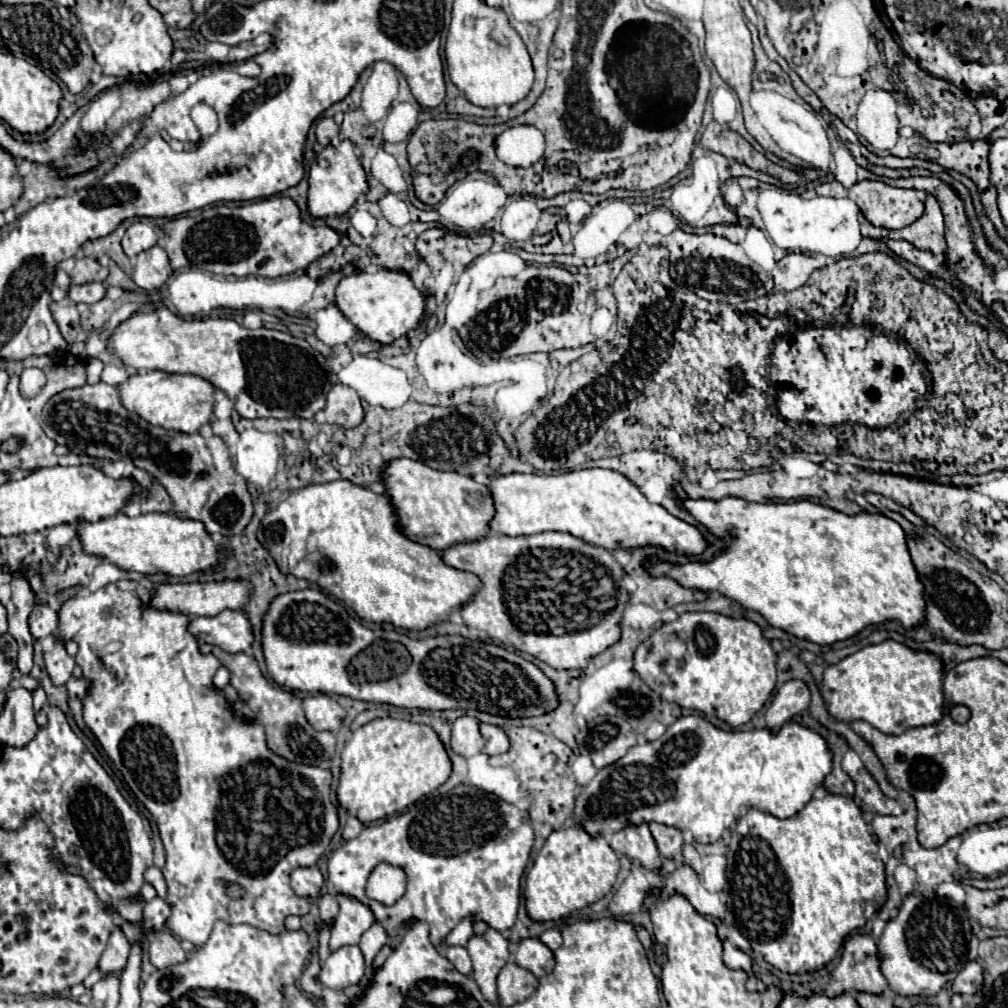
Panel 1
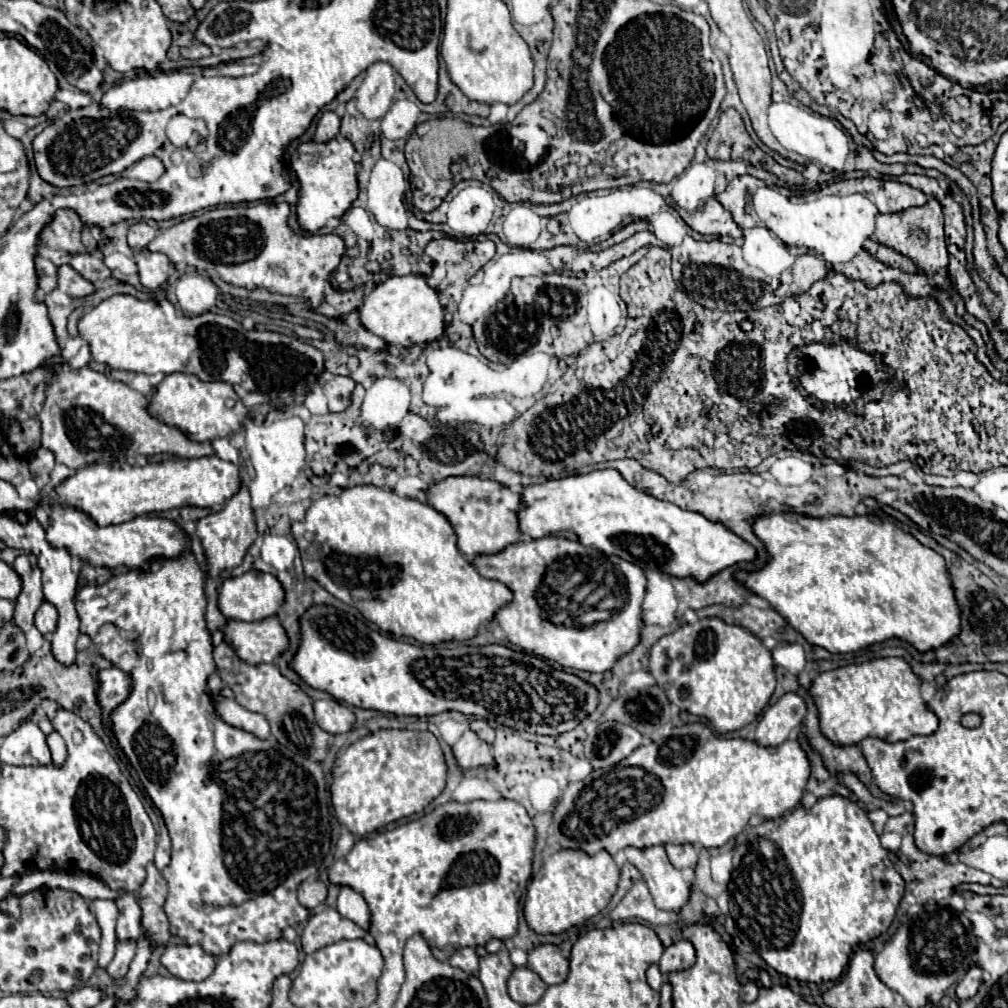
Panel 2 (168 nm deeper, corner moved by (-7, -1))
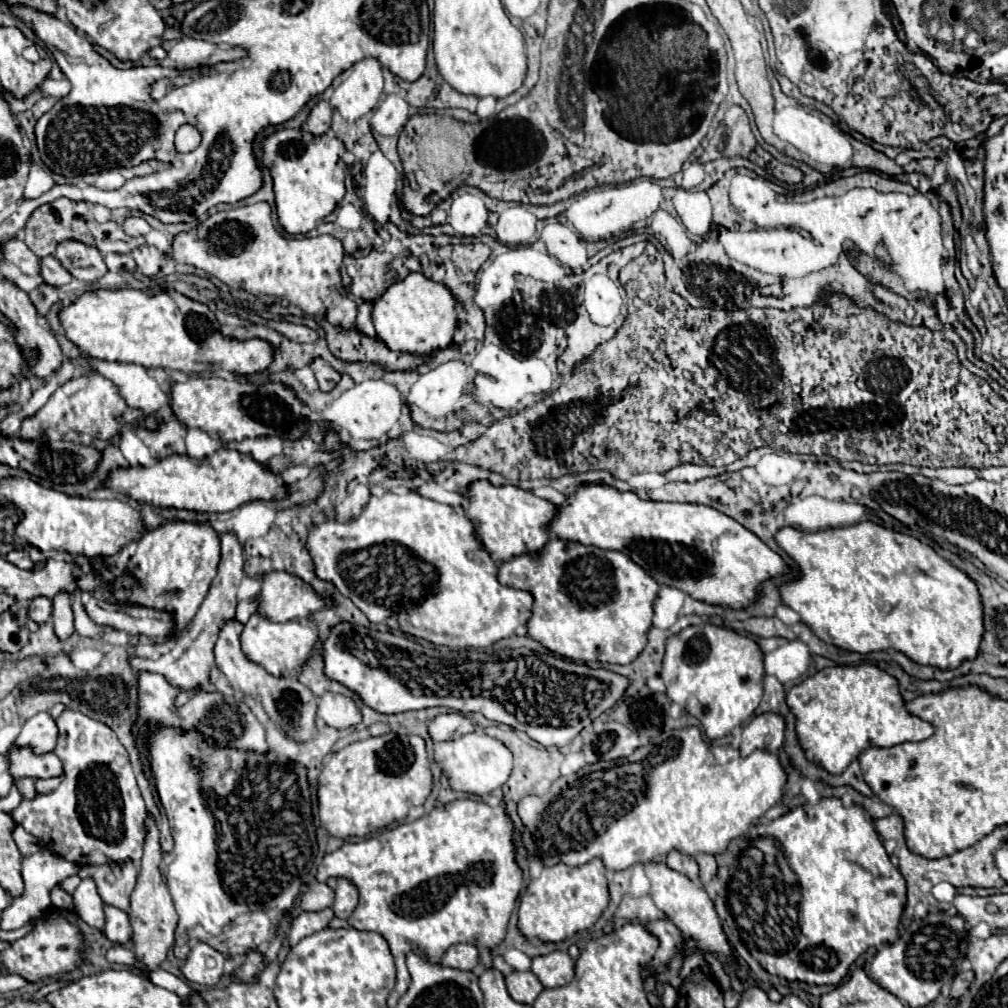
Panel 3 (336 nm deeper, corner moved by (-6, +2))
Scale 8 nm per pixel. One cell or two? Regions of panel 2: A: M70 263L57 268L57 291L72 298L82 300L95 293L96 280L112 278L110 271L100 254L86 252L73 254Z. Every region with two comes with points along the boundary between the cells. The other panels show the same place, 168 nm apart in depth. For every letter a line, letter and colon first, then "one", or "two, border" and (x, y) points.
A: two, border (69, 265), (82, 276), (95, 284)

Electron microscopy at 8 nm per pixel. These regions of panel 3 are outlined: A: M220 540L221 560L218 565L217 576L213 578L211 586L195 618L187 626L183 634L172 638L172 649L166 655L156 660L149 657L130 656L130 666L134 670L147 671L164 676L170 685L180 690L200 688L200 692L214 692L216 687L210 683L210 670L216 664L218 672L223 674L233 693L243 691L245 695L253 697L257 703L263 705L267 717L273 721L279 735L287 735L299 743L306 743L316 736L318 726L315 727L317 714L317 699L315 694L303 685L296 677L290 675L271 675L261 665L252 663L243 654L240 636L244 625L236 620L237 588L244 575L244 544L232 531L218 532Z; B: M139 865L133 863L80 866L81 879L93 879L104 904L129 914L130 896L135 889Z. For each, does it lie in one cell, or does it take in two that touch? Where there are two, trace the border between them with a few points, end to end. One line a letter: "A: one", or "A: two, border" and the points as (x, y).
A: two, border (235, 619), (229, 619), (219, 630), (213, 645), (214, 663)
B: one

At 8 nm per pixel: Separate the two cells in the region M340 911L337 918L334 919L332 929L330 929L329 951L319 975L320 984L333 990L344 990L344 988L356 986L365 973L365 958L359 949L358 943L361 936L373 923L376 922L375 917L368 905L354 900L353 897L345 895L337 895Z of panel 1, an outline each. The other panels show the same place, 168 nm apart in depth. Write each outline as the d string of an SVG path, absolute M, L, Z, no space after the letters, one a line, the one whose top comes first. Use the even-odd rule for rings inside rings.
M337 895L340 911L330 929L329 951L334 953L340 947L358 944L361 936L373 923L375 917L368 905L353 897Z
M358 944L340 947L327 957L319 975L320 984L333 990L356 986L365 973L365 958Z

